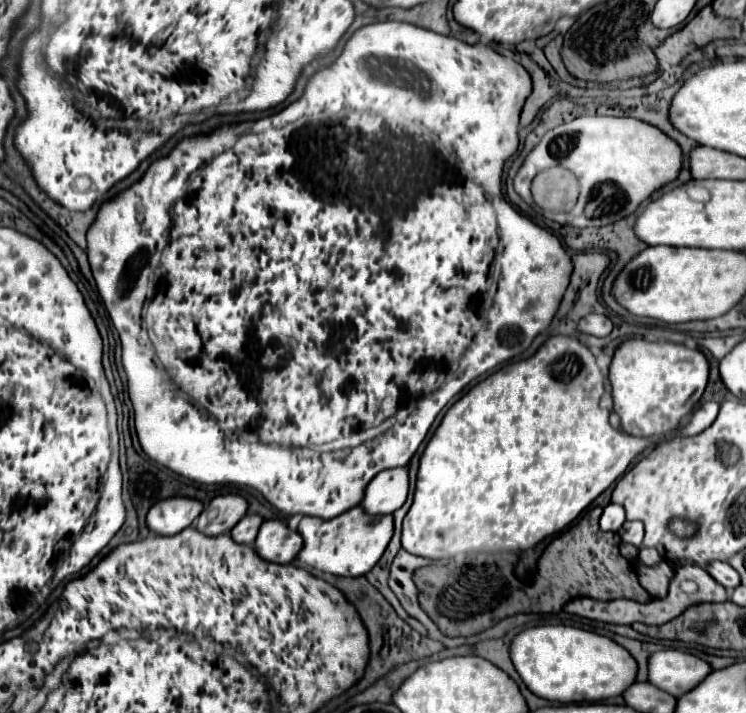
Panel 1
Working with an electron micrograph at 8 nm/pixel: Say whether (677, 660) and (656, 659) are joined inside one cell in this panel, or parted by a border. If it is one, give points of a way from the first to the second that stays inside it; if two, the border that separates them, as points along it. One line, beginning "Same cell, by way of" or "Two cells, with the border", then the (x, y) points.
Same cell, by way of (676, 659)

